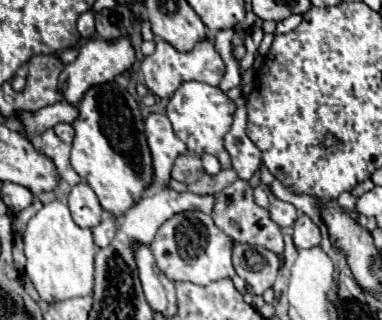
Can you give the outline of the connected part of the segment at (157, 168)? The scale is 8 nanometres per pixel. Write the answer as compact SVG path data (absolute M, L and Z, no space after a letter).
M150 113L144 121L144 133L148 139L148 147L152 153L152 169L154 181L152 185L168 185L170 183L170 169L178 155L186 153L186 145L174 135L172 125L166 115Z

